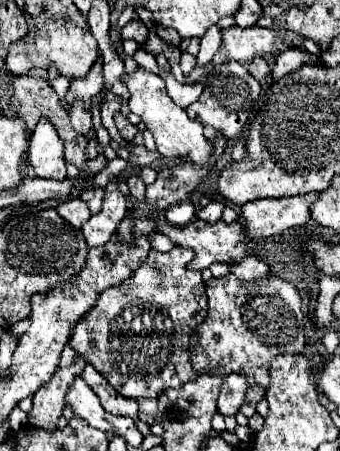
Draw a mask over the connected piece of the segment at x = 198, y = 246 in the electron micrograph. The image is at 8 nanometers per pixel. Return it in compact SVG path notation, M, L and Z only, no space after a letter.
M192 219L188 225L184 227L178 227L178 225L162 225L160 233L164 233L174 245L180 245L180 247L188 247L194 251L194 259L190 261L190 269L208 269L212 263L216 261L240 261L242 257L250 255L250 245L246 243L246 231L240 223L232 223L232 225L226 225L222 221L218 223L204 223L200 219Z

